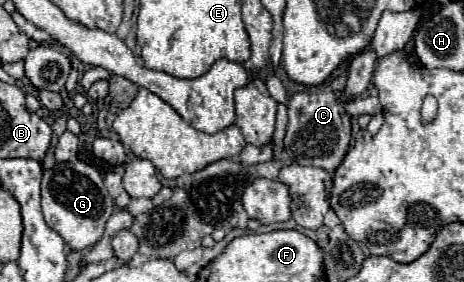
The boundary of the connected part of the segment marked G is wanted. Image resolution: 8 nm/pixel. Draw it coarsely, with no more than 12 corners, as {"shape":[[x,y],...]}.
{"shape":[[94,166],[44,170],[42,214],[72,250],[94,246],[112,196]]}

